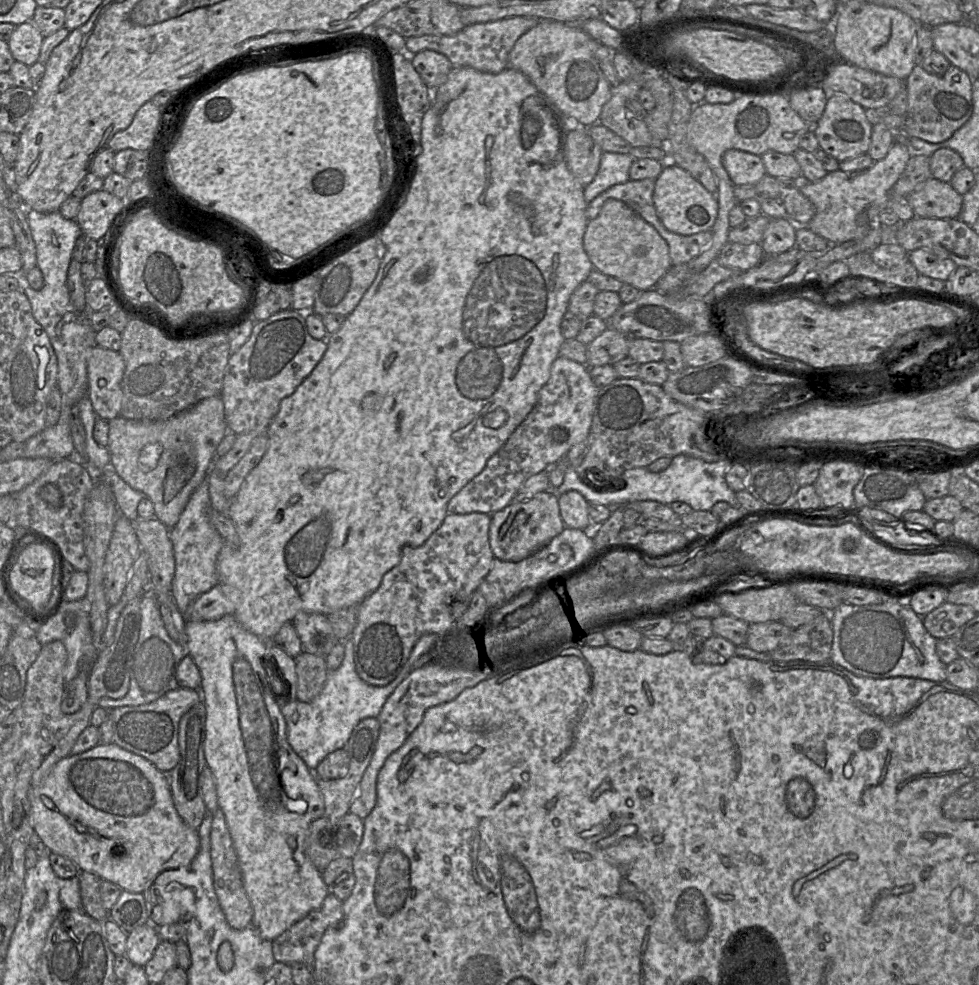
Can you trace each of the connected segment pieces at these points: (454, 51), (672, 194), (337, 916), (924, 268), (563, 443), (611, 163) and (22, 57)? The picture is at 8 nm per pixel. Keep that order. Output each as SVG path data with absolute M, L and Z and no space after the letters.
M515 16L501 20L465 26L454 35L425 35L406 38L406 48L417 54L432 50L445 55L453 67L470 67L480 72L497 74L508 67L508 57L515 42L541 19Z
M667 161L659 176L655 179L653 203L663 226L679 235L692 235L711 231L717 215L716 194L710 193L699 181L681 167Z
M330 892L320 908L311 911L272 941L276 961L313 966L314 955L324 932L343 920L342 901Z
M924 248L908 252L908 260L915 266L919 274L947 281L956 269L950 258L943 258Z
M561 356L556 358L550 378L539 391L533 410L506 443L490 457L485 468L450 499L448 513L480 512L492 515L513 502L529 477L550 469L565 458L572 446L587 438L598 392L599 388L586 365Z
M603 152L594 179L584 187L584 199L590 203L608 188L630 180L629 170L634 159L629 154Z
M30 20L15 26L7 44L14 60L31 66L38 62L44 37Z

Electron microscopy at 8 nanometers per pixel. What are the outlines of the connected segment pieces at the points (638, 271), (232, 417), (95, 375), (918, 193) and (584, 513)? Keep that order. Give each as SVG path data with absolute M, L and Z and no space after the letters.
M619 200L606 201L598 216L588 221L583 248L594 270L614 277L641 292L654 288L672 266L667 242L652 225Z
M287 309L255 322L248 340L238 351L230 355L220 394L224 404L225 421L230 432L239 435L258 427L268 427L278 413L281 400L293 394L321 360L327 350L327 342L324 339L315 339L309 334L305 318L305 312Z
M100 346L91 350L87 361L88 397L97 417L111 420L120 415L124 370L119 351Z
M930 177L907 196L915 217L958 218L963 204L963 195L959 194L949 182Z
M571 490L559 495L559 509L565 527L590 530L593 524L589 517L589 502L577 491Z

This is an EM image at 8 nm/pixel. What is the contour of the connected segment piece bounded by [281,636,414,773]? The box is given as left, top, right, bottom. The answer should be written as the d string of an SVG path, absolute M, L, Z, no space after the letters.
M351 636L344 641L341 666L329 671L322 692L311 702L294 700L281 706L287 725L287 740L295 753L315 773L318 764L330 753L344 748L355 726L364 718L377 718L383 705L396 687L414 670L404 665L396 678L386 686L370 685L356 672L354 645Z

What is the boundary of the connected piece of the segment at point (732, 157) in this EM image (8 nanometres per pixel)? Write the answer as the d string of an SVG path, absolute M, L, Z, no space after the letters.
M737 149L724 152L722 163L734 186L754 184L767 174L761 156Z

